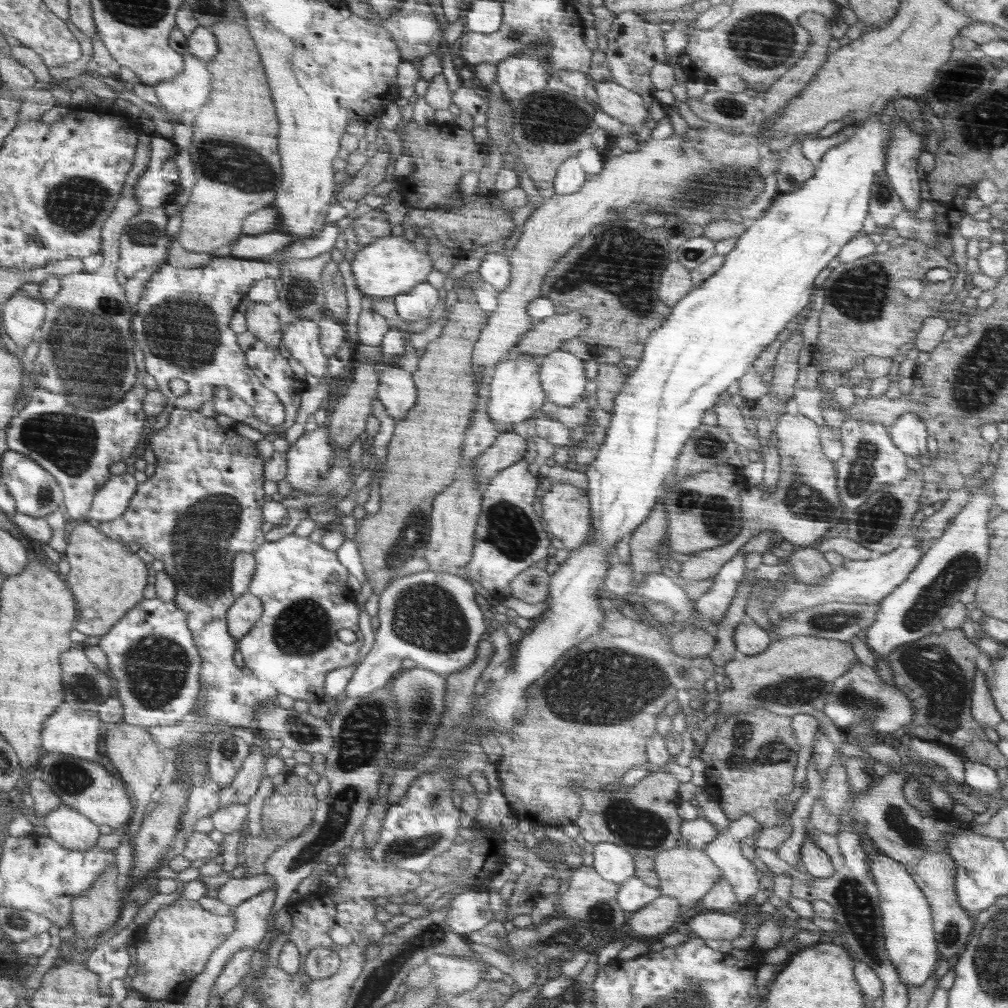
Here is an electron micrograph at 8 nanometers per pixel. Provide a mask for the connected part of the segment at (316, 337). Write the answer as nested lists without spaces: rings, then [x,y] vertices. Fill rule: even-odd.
[[[302,318],[286,326],[285,337],[282,338],[282,350],[287,351],[307,374],[324,380],[328,374],[328,356],[321,350],[321,328],[316,321]]]

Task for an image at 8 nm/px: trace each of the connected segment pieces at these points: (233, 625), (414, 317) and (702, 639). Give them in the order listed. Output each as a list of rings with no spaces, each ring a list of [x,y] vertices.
[[[250,592],[236,598],[233,609],[229,613],[229,629],[234,638],[240,640],[257,624],[264,613],[261,598]]]
[[[428,281],[417,284],[410,292],[399,294],[395,297],[395,307],[398,316],[404,321],[411,323],[423,322],[427,324],[430,321],[430,312],[436,310],[436,304],[440,296],[434,286],[428,284]]]
[[[688,623],[680,632],[672,636],[670,646],[682,658],[709,656],[715,647],[715,635],[713,631],[696,628]]]

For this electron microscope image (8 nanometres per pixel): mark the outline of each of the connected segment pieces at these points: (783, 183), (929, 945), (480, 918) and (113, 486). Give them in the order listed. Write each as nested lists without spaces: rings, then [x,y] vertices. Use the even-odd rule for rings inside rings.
[[[793,144],[778,164],[776,172],[777,188],[780,193],[794,192],[814,174],[816,165],[808,160],[799,144]]]
[[[877,848],[876,855],[870,857],[870,870],[881,895],[881,910],[884,912],[885,947],[893,965],[900,971],[904,985],[922,986],[930,975],[938,970],[942,953],[936,942],[931,910],[924,893],[910,877],[905,864],[890,858]]]
[[[487,888],[455,892],[454,897],[446,902],[449,906],[448,916],[445,917],[446,924],[456,934],[464,937],[486,926],[494,916],[488,896]]]
[[[132,474],[114,475],[97,494],[88,518],[98,523],[124,516],[134,501],[138,489],[139,482]]]

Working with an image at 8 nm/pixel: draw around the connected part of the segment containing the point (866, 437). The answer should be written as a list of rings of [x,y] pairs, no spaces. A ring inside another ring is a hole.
[[[846,418],[841,425],[843,453],[833,466],[837,475],[836,486],[846,514],[862,506],[867,498],[888,483],[904,480],[910,472],[906,455],[894,444],[888,426],[879,422]]]

